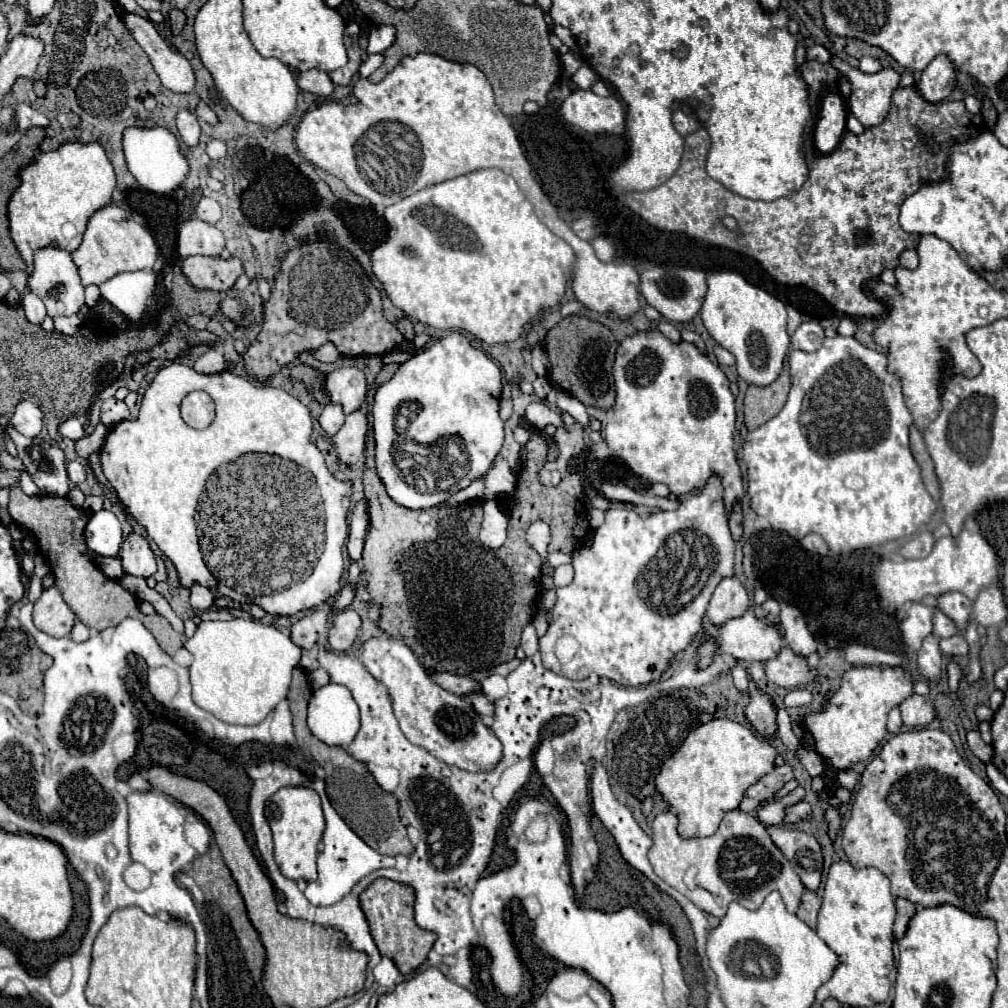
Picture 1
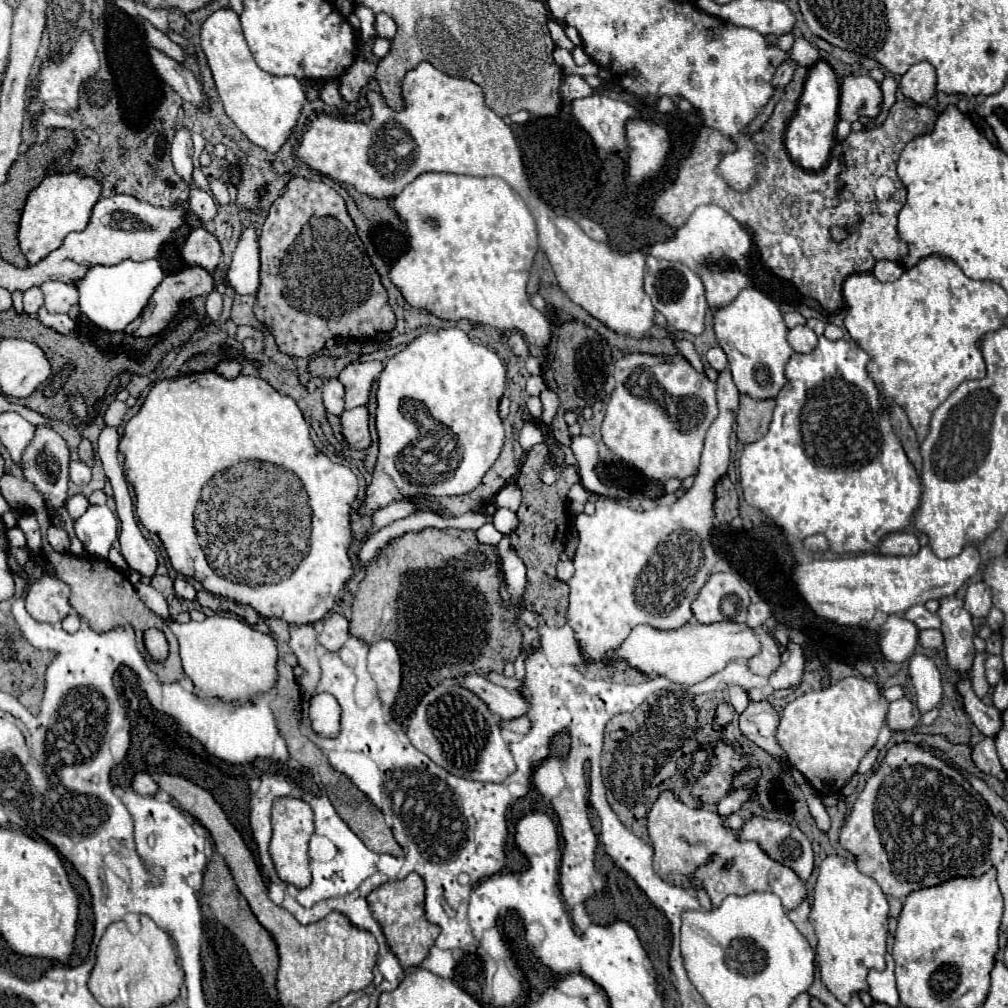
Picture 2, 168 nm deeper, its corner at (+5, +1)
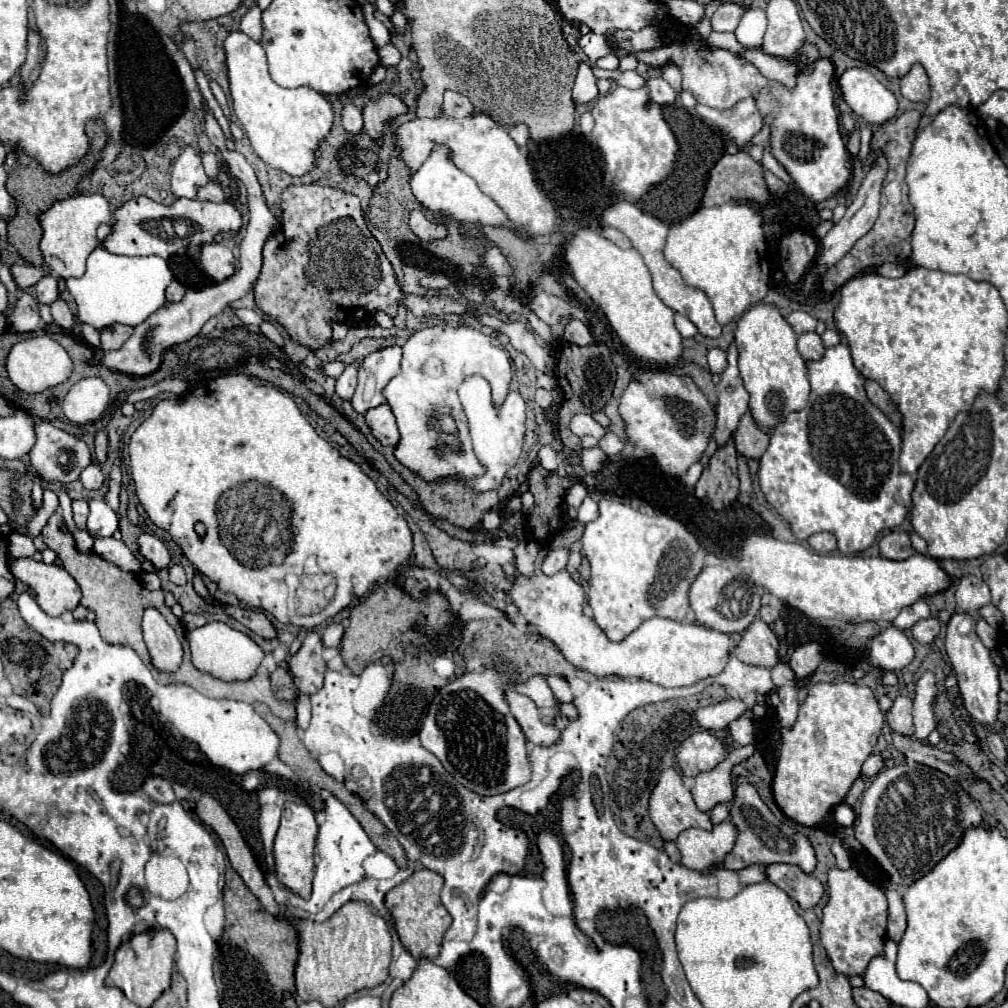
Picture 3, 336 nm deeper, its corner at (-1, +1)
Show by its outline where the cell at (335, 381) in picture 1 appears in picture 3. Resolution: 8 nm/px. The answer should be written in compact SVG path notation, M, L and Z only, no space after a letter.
M396 345L380 349L364 359L358 369L358 387L350 401L356 413L366 413L370 407L378 407L386 401L382 389L400 371L400 361L402 349Z

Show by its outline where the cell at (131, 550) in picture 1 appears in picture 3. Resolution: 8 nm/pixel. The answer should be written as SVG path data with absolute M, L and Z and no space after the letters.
M140 533L136 537L136 545L138 545L138 553L144 559L148 559L156 571L162 571L170 565L170 553L158 537L148 535L148 533Z

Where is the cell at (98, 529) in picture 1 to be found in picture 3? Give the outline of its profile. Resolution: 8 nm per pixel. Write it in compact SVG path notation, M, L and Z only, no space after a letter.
M92 499L86 527L92 537L112 537L114 531L118 529L118 517L106 501Z

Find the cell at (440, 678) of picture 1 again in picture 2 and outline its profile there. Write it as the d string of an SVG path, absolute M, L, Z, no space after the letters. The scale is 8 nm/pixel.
M466 675L464 683L466 689L470 689L474 695L478 695L490 709L502 719L518 719L528 713L528 703L520 693L508 691L500 685L494 685L486 677L480 675Z

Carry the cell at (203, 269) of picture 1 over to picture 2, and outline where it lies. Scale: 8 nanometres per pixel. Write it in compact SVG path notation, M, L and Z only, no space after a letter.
M188 267L188 269L184 269L184 271L176 273L176 275L168 275L168 277L164 277L164 281L158 285L158 289L156 289L154 295L150 297L150 301L148 301L148 305L144 307L144 311L140 313L140 317L134 319L134 321L124 329L124 333L132 335L132 337L152 337L152 335L158 335L158 333L162 333L162 331L170 325L170 321L174 319L174 315L176 315L176 311L178 311L178 305L180 305L182 301L190 301L190 299L194 299L194 297L198 297L198 295L208 295L208 293L212 293L212 289L214 289L212 275L210 275L208 271L204 271L202 267Z

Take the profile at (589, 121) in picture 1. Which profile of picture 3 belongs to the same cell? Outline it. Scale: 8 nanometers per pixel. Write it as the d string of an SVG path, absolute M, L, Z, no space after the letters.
M626 87L612 89L610 93L596 99L592 115L594 129L589 141L602 149L606 171L612 175L616 189L624 193L624 197L638 201L646 195L650 185L656 185L670 175L678 145L662 117L660 105L650 101L646 87L636 91Z

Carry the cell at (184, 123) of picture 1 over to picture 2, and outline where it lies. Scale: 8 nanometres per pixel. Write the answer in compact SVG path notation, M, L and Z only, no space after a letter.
M178 129L172 141L172 165L184 183L192 183L192 139L188 129Z

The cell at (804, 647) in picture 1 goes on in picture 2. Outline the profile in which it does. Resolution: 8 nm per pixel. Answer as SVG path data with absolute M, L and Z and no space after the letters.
M788 643L786 651L782 653L782 663L768 677L768 683L772 689L798 687L802 683L802 673L804 673L804 649L796 643Z

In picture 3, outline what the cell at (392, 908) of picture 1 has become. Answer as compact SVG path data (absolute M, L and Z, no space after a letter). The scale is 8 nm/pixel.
M420 869L412 873L404 883L400 883L396 889L392 889L384 899L384 905L388 905L388 909L392 911L398 937L402 945L412 953L414 959L422 959L422 957L436 959L442 945L442 937L452 923L452 917L440 903L442 883L444 879L438 873Z

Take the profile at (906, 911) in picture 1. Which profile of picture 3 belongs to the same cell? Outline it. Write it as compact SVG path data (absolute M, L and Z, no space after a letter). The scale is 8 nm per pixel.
M888 889L886 897L888 897L888 905L890 905L888 907L888 939L898 943L906 929L906 911L904 911L902 895L894 889Z

